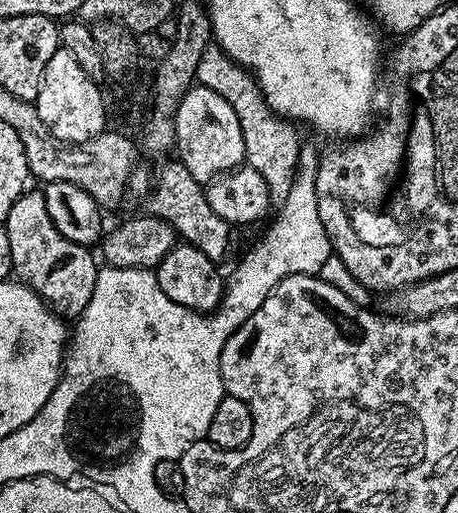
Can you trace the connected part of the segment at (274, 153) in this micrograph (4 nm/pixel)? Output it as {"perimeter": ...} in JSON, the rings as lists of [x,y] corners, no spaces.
{"perimeter":[[[216,44],[210,45],[209,49],[203,52],[197,65],[196,81],[211,88],[211,92],[219,92],[219,96],[223,96],[223,100],[227,100],[227,104],[235,108],[235,116],[239,116],[239,128],[243,128],[245,162],[263,176],[270,199],[274,203],[281,204],[287,192],[291,192],[291,184],[295,180],[299,164],[302,139],[297,138],[298,127],[274,114],[273,109],[265,103],[257,79],[244,66],[232,62],[224,50]]]}

